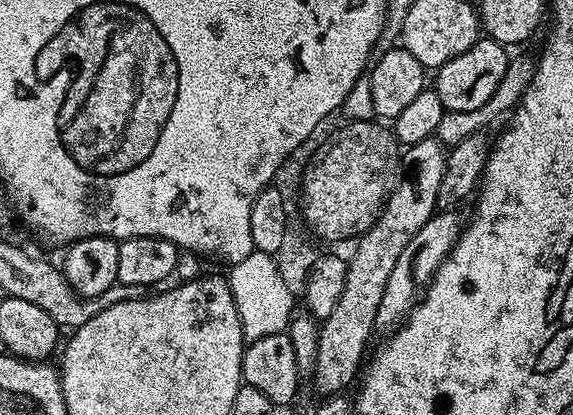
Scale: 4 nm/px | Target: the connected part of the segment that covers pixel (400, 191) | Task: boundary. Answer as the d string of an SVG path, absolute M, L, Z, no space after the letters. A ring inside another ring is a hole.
M437 137L405 147L400 158L400 177L383 204L378 221L357 239L358 247L355 248L354 255L349 255L346 264L344 292L340 295L332 316L321 319L318 328L316 364L312 379L314 378L314 386L322 396L341 395L345 391L342 389L354 377L359 377L367 357L366 341L370 334L375 333L376 308L380 308L384 284L388 284L388 276L392 268L396 268L396 260L400 260L400 252L404 252L408 240L412 240L412 236L416 236L416 232L420 232L420 228L424 228L424 224L428 224L430 217L436 213L446 155L447 151Z

